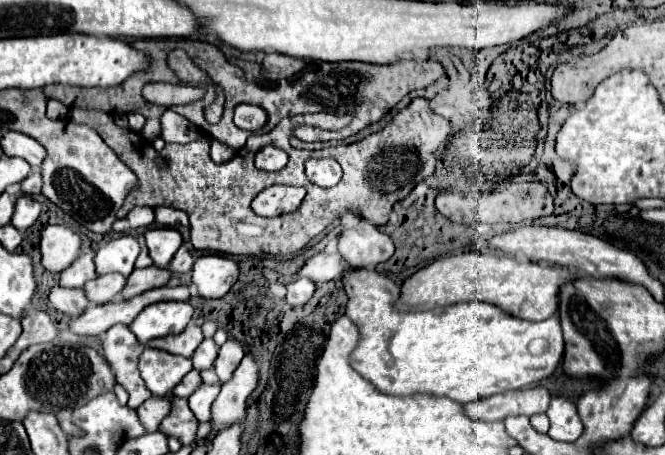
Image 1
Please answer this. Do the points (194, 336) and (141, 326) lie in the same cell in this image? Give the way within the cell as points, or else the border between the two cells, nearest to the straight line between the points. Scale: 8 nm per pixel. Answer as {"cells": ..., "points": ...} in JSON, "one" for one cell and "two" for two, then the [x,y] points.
{"cells":"two","points":[[148,345],[151,339],[158,339],[159,337],[166,337],[167,335],[182,333],[185,330],[185,327],[187,327],[187,325],[193,321]]}

